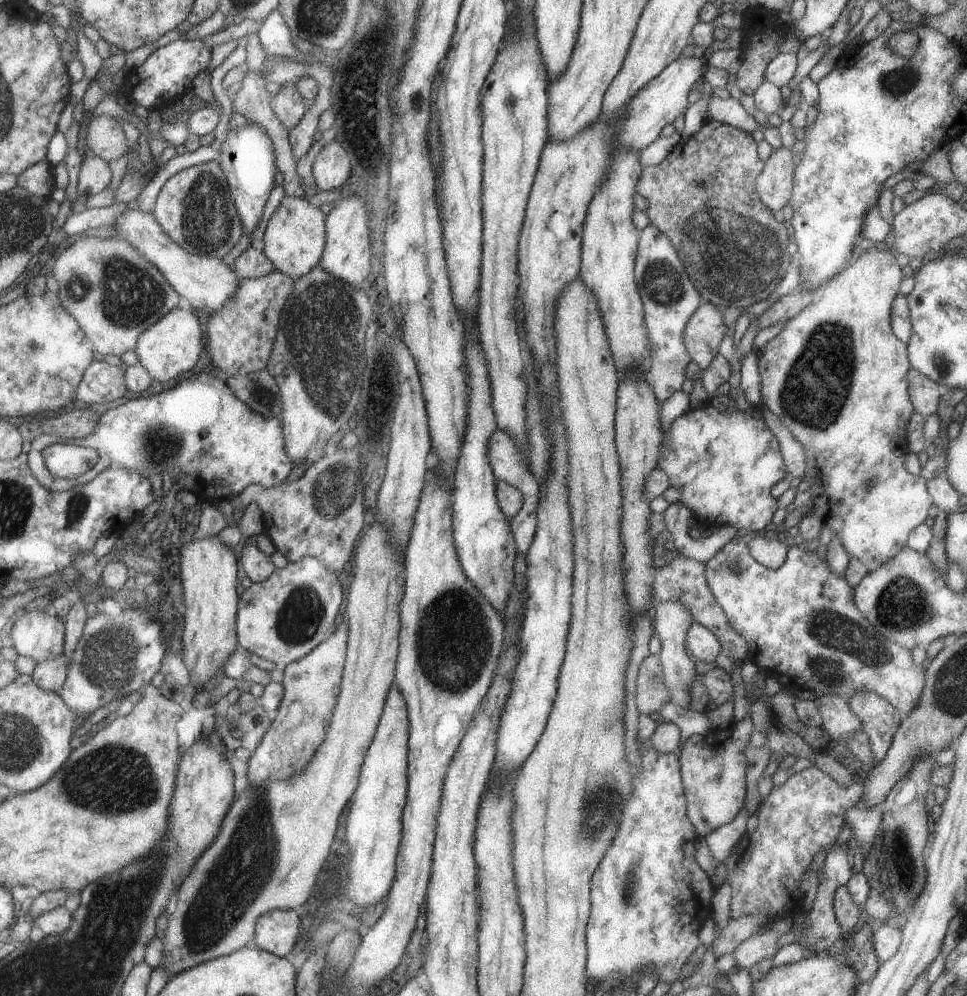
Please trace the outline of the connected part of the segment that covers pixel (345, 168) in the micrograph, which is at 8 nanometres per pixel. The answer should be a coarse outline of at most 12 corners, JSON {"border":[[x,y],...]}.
{"border":[[340,139],[312,165],[319,191],[341,189],[351,172]]}

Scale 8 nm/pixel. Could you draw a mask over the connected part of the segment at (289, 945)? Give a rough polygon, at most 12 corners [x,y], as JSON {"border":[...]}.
{"border":[[292,909],[261,914],[252,946],[277,957],[293,952],[300,920]]}

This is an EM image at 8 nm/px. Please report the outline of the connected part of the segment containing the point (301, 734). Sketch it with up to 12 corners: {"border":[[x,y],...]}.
{"border":[[347,624],[284,668],[247,760],[253,786],[299,774],[339,695]]}

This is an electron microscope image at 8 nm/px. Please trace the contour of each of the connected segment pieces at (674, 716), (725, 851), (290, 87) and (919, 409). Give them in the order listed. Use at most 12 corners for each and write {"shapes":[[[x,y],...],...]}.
{"shapes":[[[669,701],[659,716],[675,724],[681,740],[712,729],[706,713],[699,713]],[[743,806],[734,820],[704,837],[715,862],[729,856],[746,832]],[[287,81],[270,106],[284,128],[291,130],[305,115],[303,98]],[[911,368],[909,401],[923,418],[936,413],[942,387]]]}

